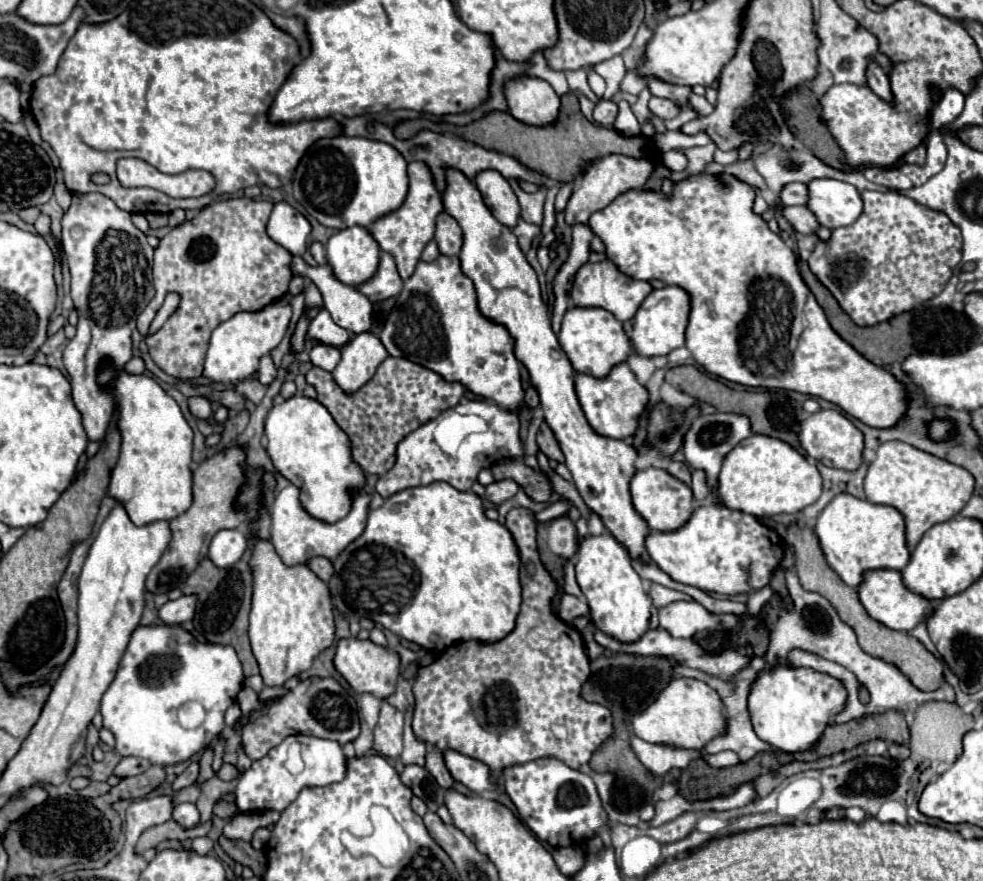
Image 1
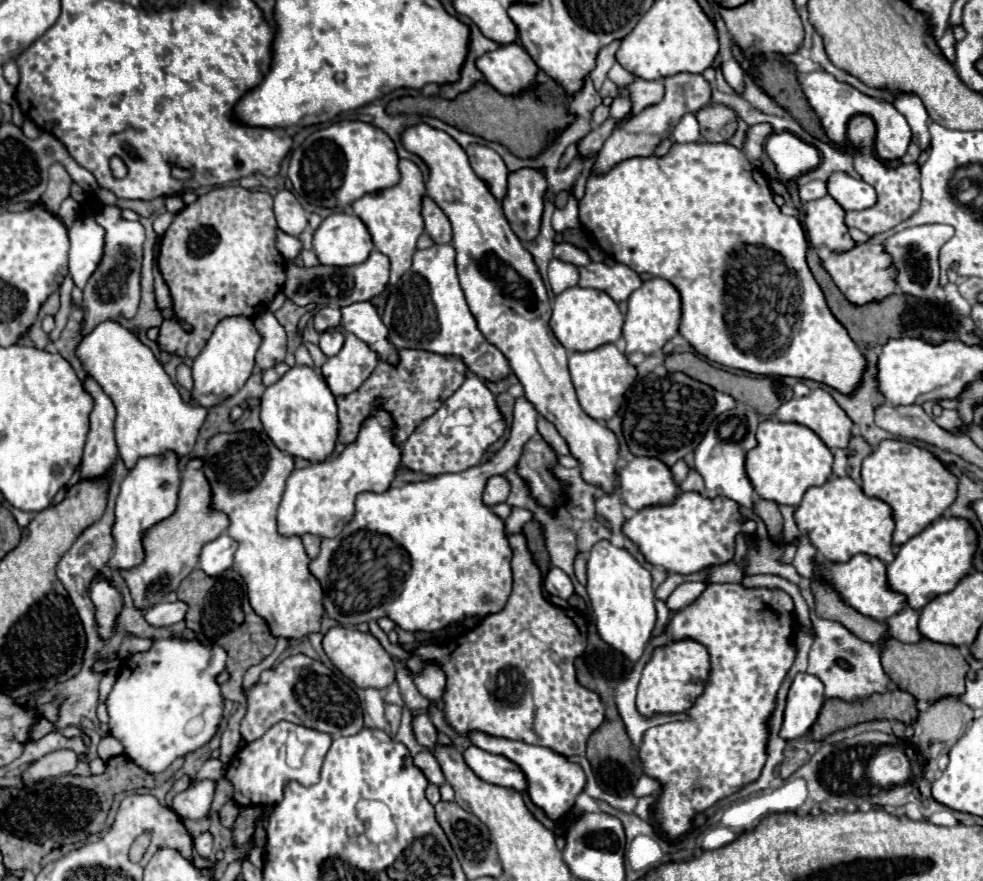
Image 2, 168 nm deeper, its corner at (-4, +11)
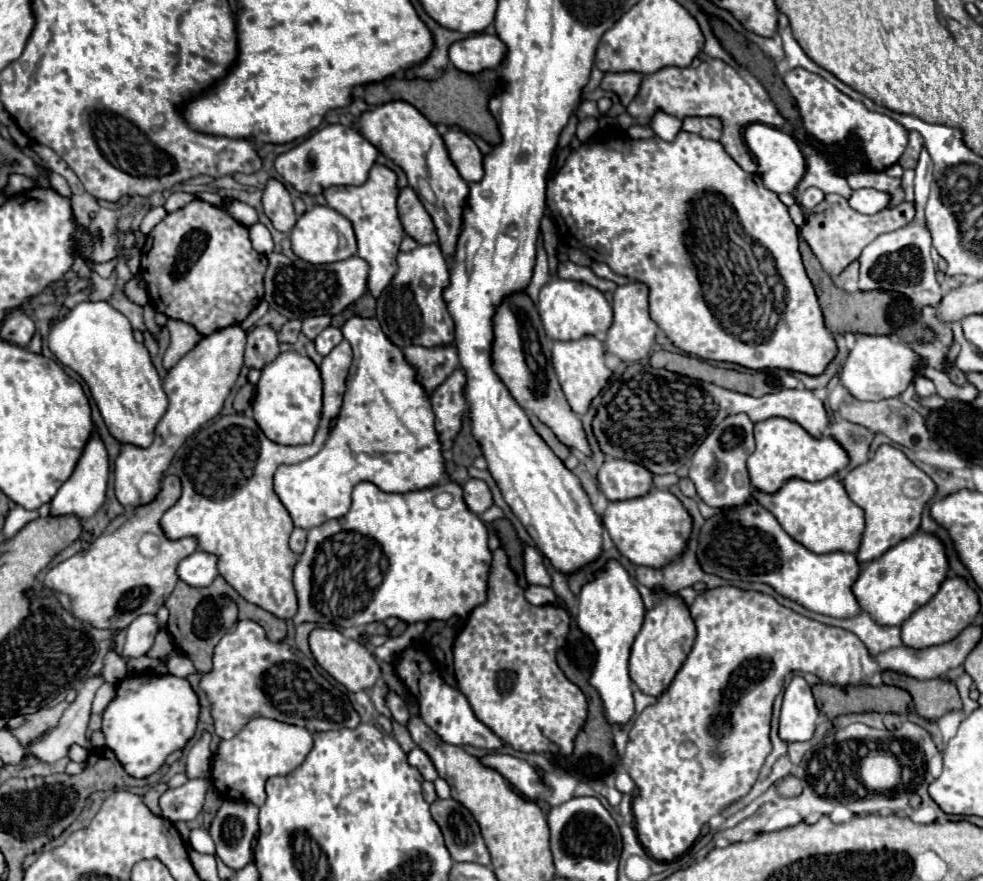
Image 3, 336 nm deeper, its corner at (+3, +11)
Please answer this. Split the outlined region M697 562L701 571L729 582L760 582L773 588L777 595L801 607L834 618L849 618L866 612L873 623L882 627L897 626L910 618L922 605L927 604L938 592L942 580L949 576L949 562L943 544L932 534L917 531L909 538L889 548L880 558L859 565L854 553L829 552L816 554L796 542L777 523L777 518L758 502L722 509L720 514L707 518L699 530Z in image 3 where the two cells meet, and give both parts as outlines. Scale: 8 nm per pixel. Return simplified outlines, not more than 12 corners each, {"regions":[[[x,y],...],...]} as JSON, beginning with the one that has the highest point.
{"regions":[[[758,502],[699,530],[701,571],[834,618],[861,613],[854,553],[816,554]],[[917,531],[864,563],[850,591],[882,627],[910,618],[948,573]]]}

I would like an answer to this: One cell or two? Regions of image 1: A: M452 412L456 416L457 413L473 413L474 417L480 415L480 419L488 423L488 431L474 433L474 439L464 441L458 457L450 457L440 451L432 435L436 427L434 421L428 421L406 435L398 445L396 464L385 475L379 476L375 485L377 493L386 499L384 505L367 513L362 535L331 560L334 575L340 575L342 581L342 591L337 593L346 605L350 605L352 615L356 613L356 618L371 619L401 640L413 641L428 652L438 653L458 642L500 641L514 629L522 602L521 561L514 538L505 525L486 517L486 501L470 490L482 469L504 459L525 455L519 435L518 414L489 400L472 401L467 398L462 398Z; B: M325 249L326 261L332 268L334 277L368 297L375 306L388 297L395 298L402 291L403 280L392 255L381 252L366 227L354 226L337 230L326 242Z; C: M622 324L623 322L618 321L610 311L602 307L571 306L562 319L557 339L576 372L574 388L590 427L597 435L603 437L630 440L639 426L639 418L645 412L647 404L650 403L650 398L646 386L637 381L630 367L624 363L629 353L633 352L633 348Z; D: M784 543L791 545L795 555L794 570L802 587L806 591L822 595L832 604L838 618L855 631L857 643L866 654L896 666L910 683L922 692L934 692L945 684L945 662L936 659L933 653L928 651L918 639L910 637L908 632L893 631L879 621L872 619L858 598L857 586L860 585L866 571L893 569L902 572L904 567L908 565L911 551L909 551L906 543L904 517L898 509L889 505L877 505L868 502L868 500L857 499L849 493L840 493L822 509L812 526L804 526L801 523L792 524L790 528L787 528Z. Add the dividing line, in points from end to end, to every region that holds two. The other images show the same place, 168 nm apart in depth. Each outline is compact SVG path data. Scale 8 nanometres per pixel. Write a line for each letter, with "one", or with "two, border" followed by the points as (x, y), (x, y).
A: two, border (470, 492), (457, 489), (445, 481), (435, 481), (420, 486), (404, 488), (386, 499)
B: two, border (380, 251), (375, 271), (366, 280), (354, 287)
C: two, border (623, 362), (618, 362), (603, 376), (585, 374), (583, 372), (576, 373)
D: two, border (811, 526), (810, 528), (817, 538), (825, 562), (849, 586), (856, 588)

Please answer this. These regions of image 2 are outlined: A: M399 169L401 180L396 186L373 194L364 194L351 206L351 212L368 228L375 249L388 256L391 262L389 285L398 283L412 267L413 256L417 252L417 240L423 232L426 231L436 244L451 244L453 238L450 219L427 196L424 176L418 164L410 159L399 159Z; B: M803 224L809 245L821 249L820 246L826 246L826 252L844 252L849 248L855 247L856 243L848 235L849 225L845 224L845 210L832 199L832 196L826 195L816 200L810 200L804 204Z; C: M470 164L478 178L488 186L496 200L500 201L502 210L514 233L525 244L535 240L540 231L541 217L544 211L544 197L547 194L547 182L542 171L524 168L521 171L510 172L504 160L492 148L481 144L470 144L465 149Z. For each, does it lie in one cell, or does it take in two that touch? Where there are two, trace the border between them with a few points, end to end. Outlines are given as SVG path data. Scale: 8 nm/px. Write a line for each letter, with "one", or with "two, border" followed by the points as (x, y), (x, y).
A: two, border (426, 195), (422, 200), (421, 208), (425, 230)
B: one
C: two, border (510, 172), (507, 175), (507, 191), (501, 201)

